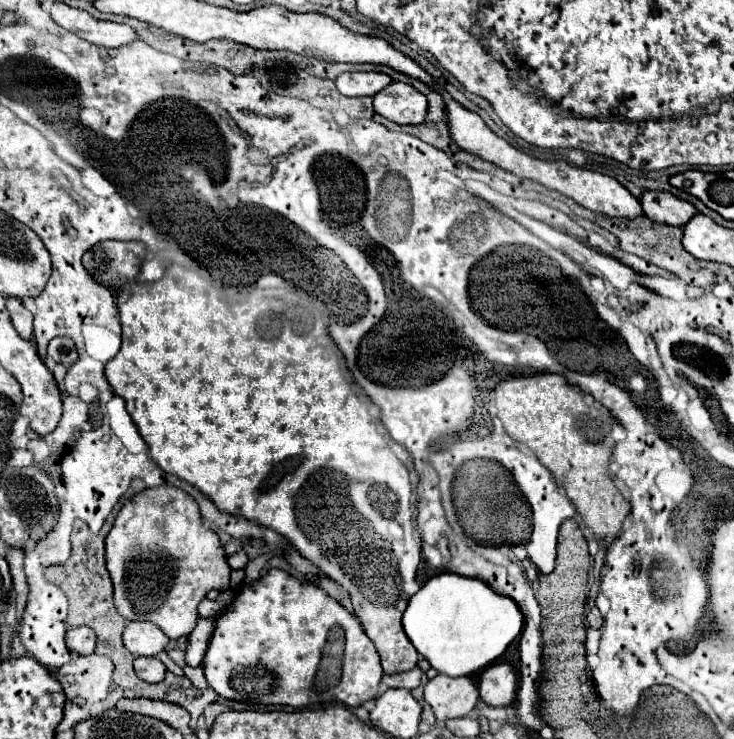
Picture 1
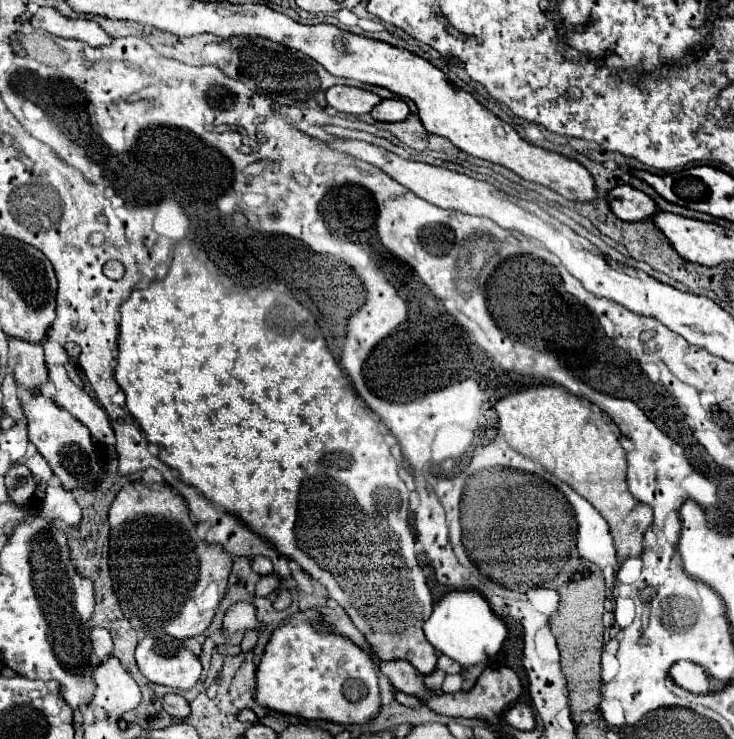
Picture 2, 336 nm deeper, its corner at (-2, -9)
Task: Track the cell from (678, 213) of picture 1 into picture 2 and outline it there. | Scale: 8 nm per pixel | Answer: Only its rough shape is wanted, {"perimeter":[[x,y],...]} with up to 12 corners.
{"perimeter":[[618,185],[608,193],[622,221],[650,219],[658,209],[642,191]]}

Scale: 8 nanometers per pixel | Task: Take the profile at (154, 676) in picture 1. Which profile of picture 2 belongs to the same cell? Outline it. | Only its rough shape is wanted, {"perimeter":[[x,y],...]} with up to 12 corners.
{"perimeter":[[166,695],[164,711],[176,719],[190,715],[182,695]]}

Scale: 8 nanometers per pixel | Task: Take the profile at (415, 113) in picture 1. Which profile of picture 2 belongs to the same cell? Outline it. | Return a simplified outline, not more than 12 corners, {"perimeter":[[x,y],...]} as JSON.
{"perimeter":[[382,99],[370,111],[376,121],[402,121],[404,99]]}

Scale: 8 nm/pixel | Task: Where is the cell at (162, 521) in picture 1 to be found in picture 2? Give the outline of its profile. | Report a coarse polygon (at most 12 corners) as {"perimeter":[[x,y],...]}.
{"perimeter":[[170,485],[108,511],[110,571],[136,631],[202,635],[232,557]]}

